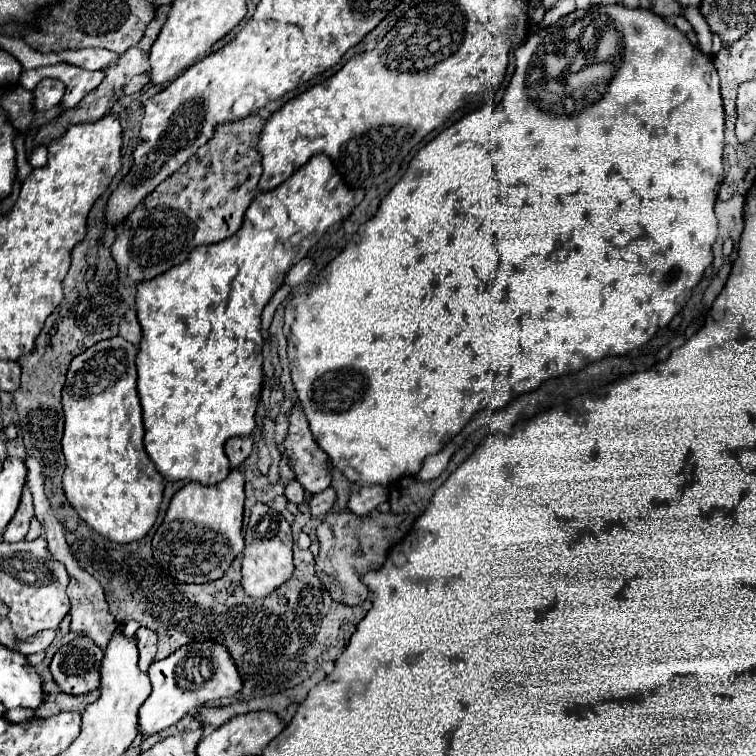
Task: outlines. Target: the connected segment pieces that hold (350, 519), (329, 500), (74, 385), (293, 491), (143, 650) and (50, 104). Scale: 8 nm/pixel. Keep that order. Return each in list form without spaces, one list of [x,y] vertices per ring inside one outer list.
[[[339,511],[339,513],[329,513],[321,521],[321,525],[317,527],[321,549],[319,555],[315,557],[315,573],[335,601],[343,605],[361,605],[367,599],[369,589],[361,583],[361,577],[367,571],[379,569],[385,563],[389,551],[393,549],[391,529],[393,529],[393,547],[395,547],[407,535],[407,515],[371,511],[371,515],[357,517],[351,515],[351,511]]]
[[[331,487],[325,489],[325,491],[321,491],[321,493],[317,493],[317,495],[313,495],[313,499],[309,503],[311,515],[313,517],[323,517],[325,513],[331,511],[335,499],[337,499],[337,495],[335,495],[335,489],[331,489]]]
[[[113,337],[99,341],[89,347],[85,353],[77,355],[71,361],[67,371],[67,381],[63,387],[63,409],[65,409],[65,435],[63,435],[63,455],[65,455],[65,473],[63,473],[63,489],[77,511],[77,515],[103,537],[115,543],[131,543],[139,541],[153,527],[161,501],[165,479],[155,469],[143,445],[143,415],[141,403],[137,397],[137,367],[135,357],[139,349],[137,345],[125,341],[123,337]]]
[[[291,481],[287,487],[285,487],[285,497],[295,503],[295,505],[301,505],[305,501],[305,489],[297,483],[297,481]]]
[[[141,627],[135,637],[137,637],[137,647],[139,647],[139,669],[145,673],[157,653],[157,635],[151,629]]]
[[[43,79],[33,93],[35,93],[35,107],[39,111],[47,111],[59,105],[65,93],[65,85],[59,79]]]

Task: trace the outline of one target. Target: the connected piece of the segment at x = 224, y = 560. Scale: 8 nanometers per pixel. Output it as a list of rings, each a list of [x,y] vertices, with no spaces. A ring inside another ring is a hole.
[[[233,469],[227,479],[217,485],[187,483],[179,489],[165,513],[161,527],[153,537],[153,557],[177,581],[207,583],[223,577],[231,561],[243,551],[243,475]]]

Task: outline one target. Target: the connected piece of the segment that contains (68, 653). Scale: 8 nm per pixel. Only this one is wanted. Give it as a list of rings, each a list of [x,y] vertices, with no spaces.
[[[77,637],[63,645],[53,661],[51,673],[63,693],[83,695],[99,689],[99,667],[103,651],[87,637]]]

